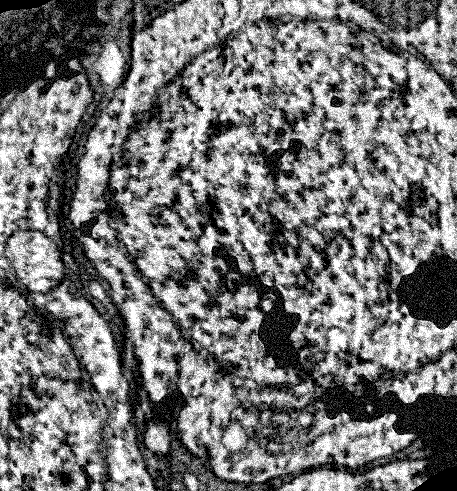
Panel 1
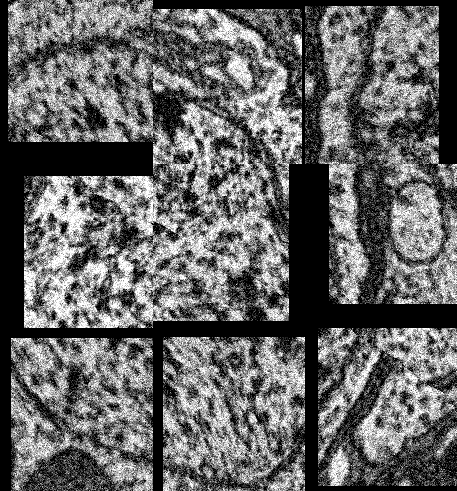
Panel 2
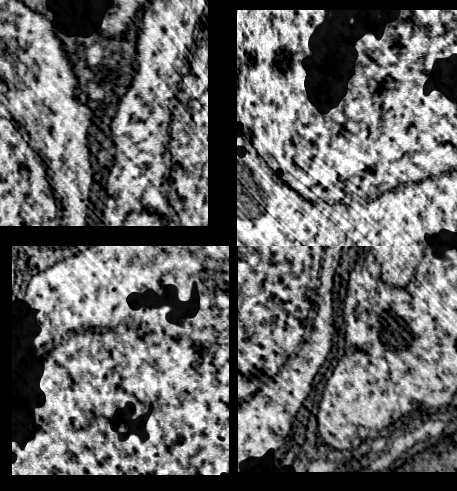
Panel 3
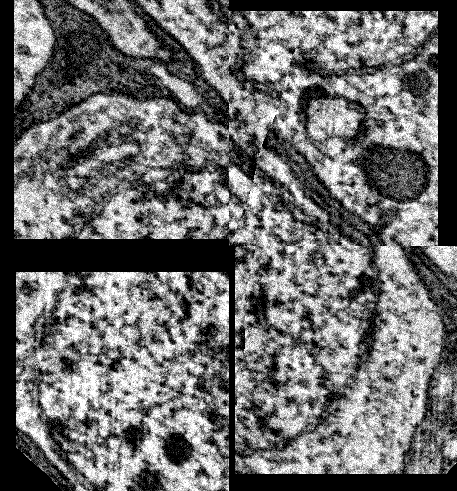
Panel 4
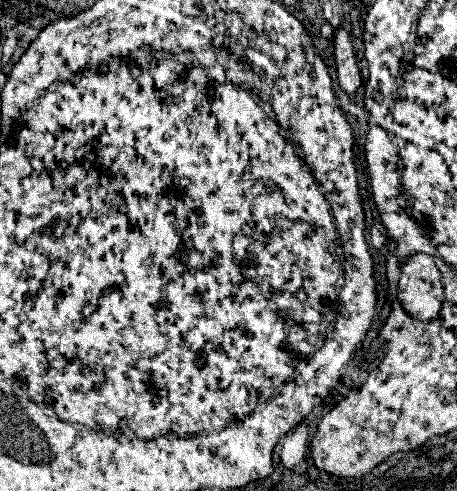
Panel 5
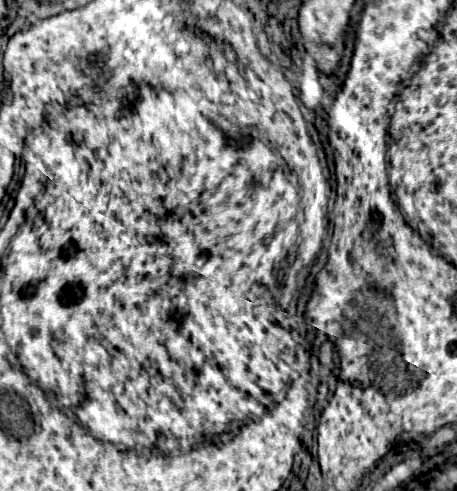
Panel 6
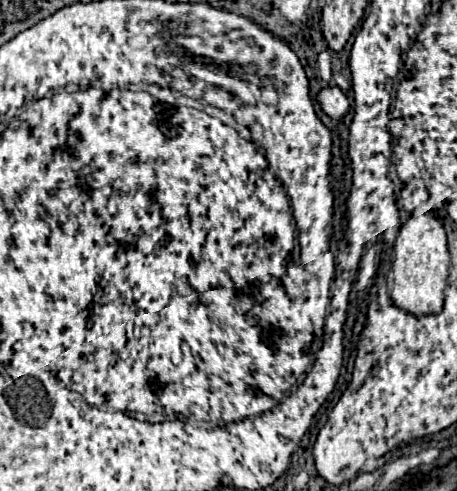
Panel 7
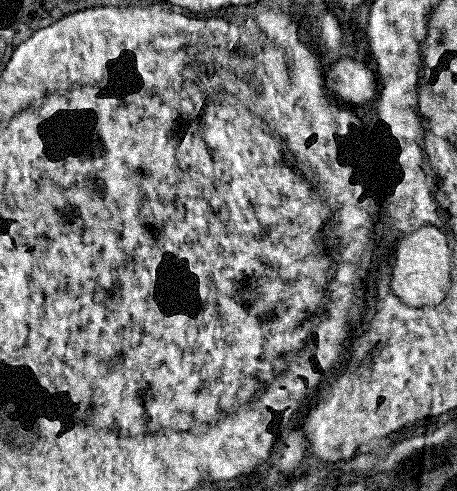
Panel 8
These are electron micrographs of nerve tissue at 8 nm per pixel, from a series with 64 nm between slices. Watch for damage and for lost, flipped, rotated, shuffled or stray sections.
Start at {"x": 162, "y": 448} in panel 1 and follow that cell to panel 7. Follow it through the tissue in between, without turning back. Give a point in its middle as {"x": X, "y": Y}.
{"x": 335, "y": 104}

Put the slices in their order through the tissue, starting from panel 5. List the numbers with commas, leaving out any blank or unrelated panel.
5, 1, 2, 8, 7, 3, 4, 6

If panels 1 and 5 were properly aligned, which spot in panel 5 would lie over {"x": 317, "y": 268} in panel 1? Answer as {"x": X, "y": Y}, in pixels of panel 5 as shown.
{"x": 161, "y": 199}

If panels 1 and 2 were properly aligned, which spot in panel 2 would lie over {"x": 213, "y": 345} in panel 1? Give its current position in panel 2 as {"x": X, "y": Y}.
{"x": 250, "y": 145}

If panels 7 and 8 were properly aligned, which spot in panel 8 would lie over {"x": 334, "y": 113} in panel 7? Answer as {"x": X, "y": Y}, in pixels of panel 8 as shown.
{"x": 349, "y": 93}

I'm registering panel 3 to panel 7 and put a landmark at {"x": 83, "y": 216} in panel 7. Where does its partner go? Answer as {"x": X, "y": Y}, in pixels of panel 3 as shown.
{"x": 111, "y": 443}

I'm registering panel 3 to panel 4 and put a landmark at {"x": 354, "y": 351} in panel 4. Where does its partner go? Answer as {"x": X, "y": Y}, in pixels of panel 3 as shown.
{"x": 409, "y": 170}

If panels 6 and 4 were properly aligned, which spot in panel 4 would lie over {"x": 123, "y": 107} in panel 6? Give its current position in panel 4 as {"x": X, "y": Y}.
{"x": 79, "y": 295}

